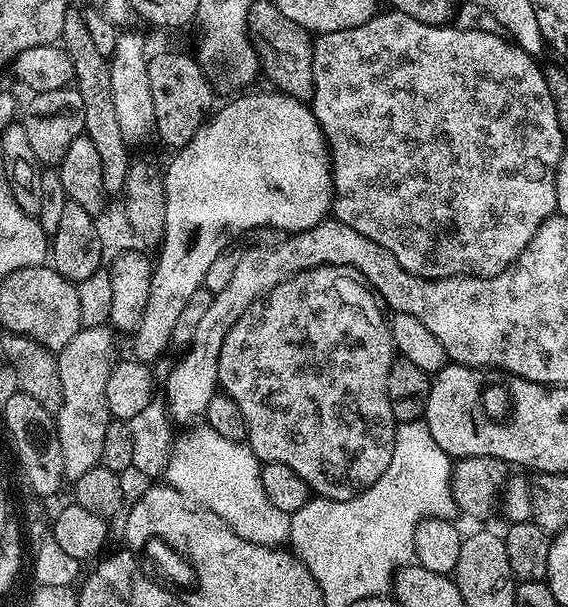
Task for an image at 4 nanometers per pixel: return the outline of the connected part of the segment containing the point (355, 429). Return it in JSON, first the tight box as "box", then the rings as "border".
{"box":[218,265,396,501],"border":[[[321,265],[303,273],[297,273],[292,279],[280,283],[271,293],[266,294],[240,319],[236,319],[236,327],[228,331],[228,339],[224,339],[224,347],[220,347],[218,360],[218,384],[221,392],[240,407],[246,424],[246,436],[250,450],[256,454],[259,462],[284,463],[284,467],[292,467],[300,479],[309,487],[311,494],[327,497],[333,501],[347,501],[360,496],[365,489],[372,487],[380,475],[384,475],[388,463],[392,463],[394,450],[394,430],[396,422],[392,415],[392,407],[388,403],[388,367],[392,367],[396,350],[390,334],[390,322],[387,314],[382,314],[383,306],[379,298],[368,288],[358,272],[347,265]]]}

